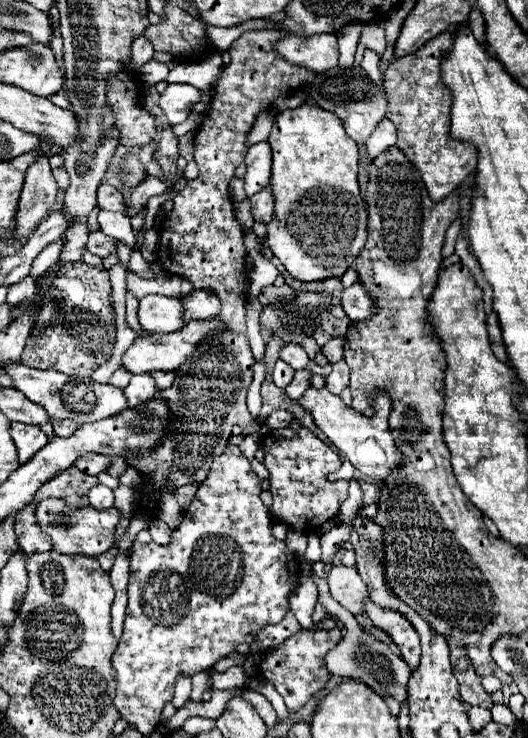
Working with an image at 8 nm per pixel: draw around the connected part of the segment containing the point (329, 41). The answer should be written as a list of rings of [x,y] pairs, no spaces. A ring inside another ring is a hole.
[[[291,35],[291,39],[279,41],[279,55],[283,55],[289,63],[299,63],[315,73],[323,73],[337,65],[337,35],[315,35],[311,39]]]

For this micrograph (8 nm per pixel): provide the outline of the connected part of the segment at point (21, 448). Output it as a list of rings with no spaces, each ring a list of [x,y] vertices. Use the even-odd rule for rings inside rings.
[[[11,423],[11,437],[15,441],[15,447],[19,451],[19,463],[27,463],[39,449],[43,449],[49,439],[39,429],[39,425],[27,425],[27,423]]]

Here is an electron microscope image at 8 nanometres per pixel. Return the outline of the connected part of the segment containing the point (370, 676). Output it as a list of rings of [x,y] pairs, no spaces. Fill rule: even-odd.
[[[325,591],[325,595],[319,595],[319,599],[335,619],[341,619],[345,623],[345,631],[347,631],[345,639],[339,641],[325,657],[325,665],[327,665],[329,673],[339,675],[339,677],[361,679],[365,685],[369,685],[379,695],[391,695],[399,703],[407,703],[407,679],[411,677],[411,671],[407,671],[407,663],[403,663],[403,659],[399,659],[399,655],[395,655],[389,649],[389,645],[367,635],[363,631],[363,627],[355,621],[355,617],[349,611],[345,611],[343,607],[339,607],[339,603],[335,603],[335,599],[331,599],[329,591]],[[367,651],[379,651],[379,655],[369,655]]]

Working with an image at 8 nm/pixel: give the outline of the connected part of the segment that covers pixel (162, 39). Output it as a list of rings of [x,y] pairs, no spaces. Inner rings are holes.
[[[167,3],[165,5],[167,19],[159,25],[149,25],[145,37],[151,41],[155,51],[171,53],[177,59],[191,57],[193,51],[199,53],[199,47],[209,43],[205,35],[205,23],[197,17],[187,15],[179,7]]]

